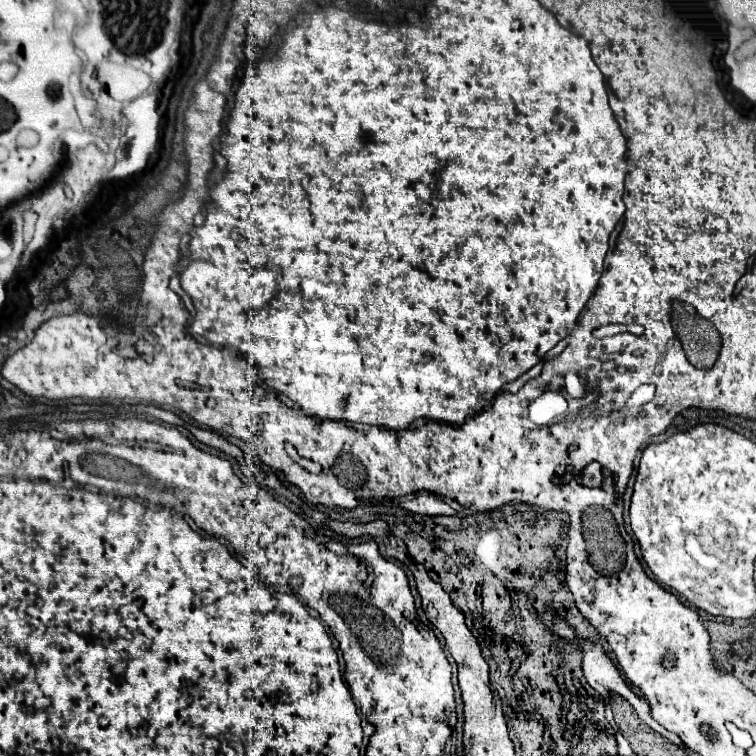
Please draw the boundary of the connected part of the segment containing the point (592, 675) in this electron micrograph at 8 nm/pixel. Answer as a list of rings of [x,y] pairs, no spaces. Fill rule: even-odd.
[[[580,640],[578,642],[580,648],[584,650],[584,660],[582,660],[582,668],[584,668],[584,676],[590,686],[596,692],[610,692],[610,694],[618,694],[622,696],[624,700],[628,700],[632,704],[632,708],[636,710],[636,714],[640,716],[642,722],[646,722],[652,730],[660,732],[662,736],[666,736],[670,742],[674,742],[676,746],[682,746],[682,740],[668,732],[666,728],[662,728],[656,720],[652,720],[650,716],[650,708],[648,708],[648,702],[646,698],[640,698],[636,696],[628,686],[626,682],[620,678],[616,666],[610,662],[610,658],[604,654],[602,648],[596,648],[592,642],[586,642],[586,640]]]

